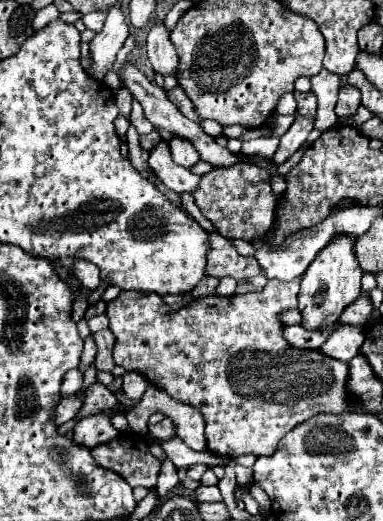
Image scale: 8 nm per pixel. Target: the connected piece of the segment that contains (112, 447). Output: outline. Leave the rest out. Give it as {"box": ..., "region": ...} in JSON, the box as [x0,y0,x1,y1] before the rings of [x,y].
{"box":[92,435,160,487],"region":[[[118,435],[108,443],[100,443],[100,447],[92,447],[92,457],[100,467],[118,471],[130,487],[156,487],[160,459],[148,451],[144,437]]]}

